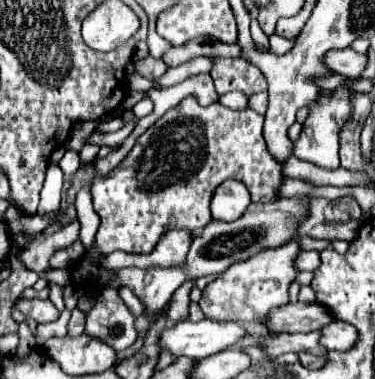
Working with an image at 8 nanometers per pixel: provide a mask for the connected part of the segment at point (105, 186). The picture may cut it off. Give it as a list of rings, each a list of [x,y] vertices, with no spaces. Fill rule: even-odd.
[[[196,97],[182,99],[176,107],[164,113],[148,131],[144,131],[132,151],[122,159],[118,167],[114,167],[106,177],[96,177],[92,183],[94,211],[100,215],[100,229],[96,233],[96,253],[88,253],[78,267],[78,275],[72,277],[74,283],[82,285],[88,293],[96,295],[102,291],[102,283],[108,269],[104,269],[98,261],[98,253],[126,251],[126,253],[152,253],[156,243],[164,233],[174,227],[206,227],[210,223],[210,199],[214,189],[226,181],[236,179],[242,181],[252,201],[272,201],[276,199],[278,187],[282,183],[280,163],[270,155],[266,141],[262,137],[264,115],[252,111],[250,107],[244,111],[232,111],[222,107],[220,103],[212,103],[202,107]]]

